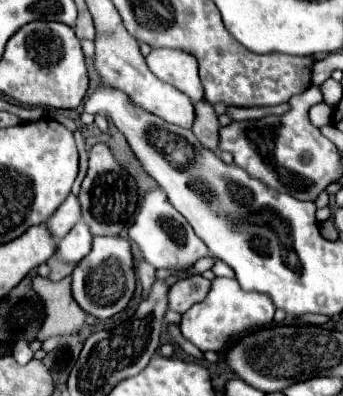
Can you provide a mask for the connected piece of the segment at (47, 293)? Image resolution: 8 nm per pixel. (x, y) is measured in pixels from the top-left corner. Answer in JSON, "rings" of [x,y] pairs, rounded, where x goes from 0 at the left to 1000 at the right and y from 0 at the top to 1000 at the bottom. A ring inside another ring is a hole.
{"rings":[[[99,699],[93,730],[128,765],[128,811],[105,846],[111,861],[134,861],[152,846],[216,846],[239,821],[274,821],[280,806],[233,785],[204,740],[204,705],[146,710]]]}

